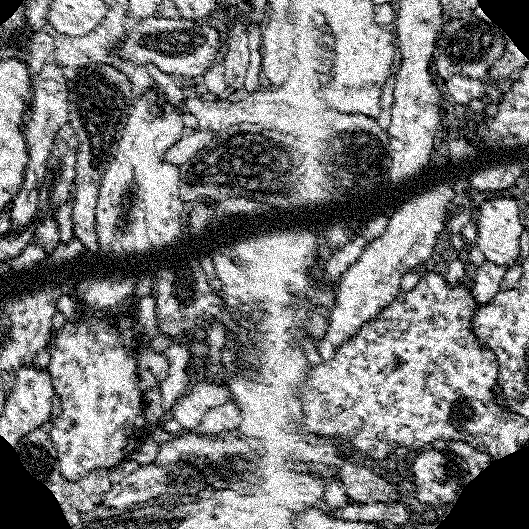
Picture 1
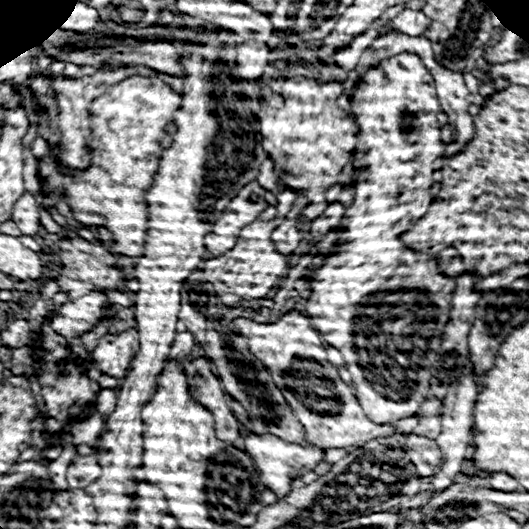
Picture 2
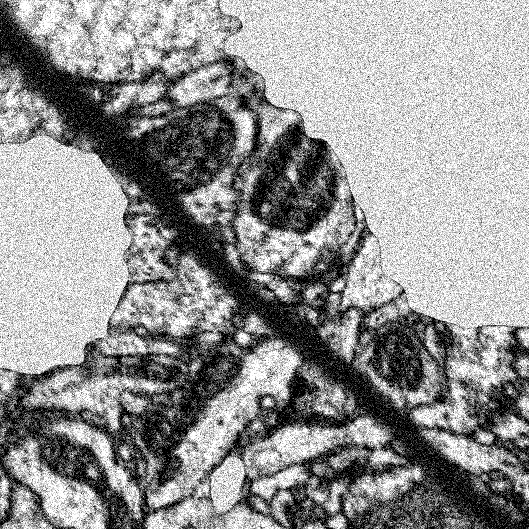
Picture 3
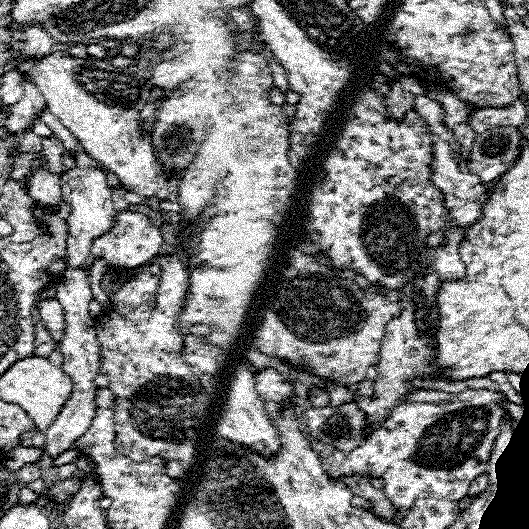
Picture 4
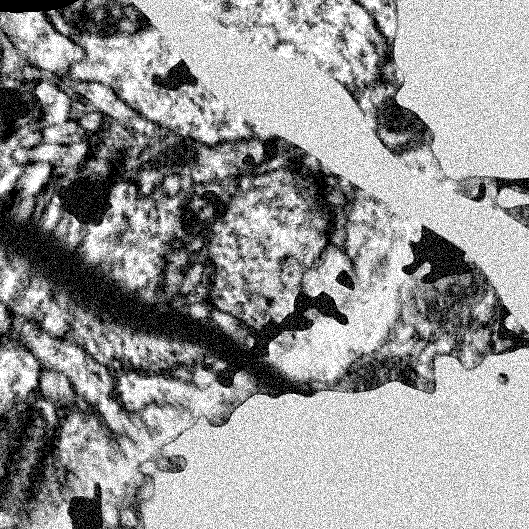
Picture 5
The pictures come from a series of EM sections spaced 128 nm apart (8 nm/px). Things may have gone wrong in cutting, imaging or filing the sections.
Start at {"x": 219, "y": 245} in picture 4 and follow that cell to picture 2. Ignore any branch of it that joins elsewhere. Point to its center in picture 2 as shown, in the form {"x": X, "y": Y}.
{"x": 244, "y": 209}

